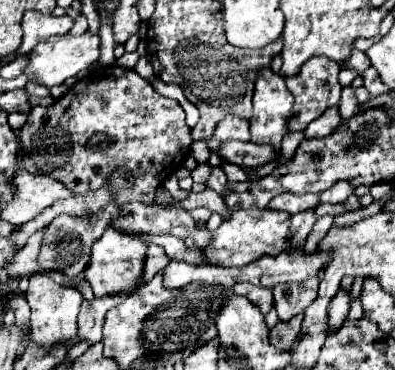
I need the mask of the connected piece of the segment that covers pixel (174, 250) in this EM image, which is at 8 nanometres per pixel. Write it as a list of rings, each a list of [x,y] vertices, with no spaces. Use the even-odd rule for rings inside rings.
[[[143,236],[145,242],[155,242],[159,246],[165,248],[165,252],[171,256],[171,258],[179,258],[179,260],[197,260],[199,264],[205,264],[203,258],[199,258],[199,250],[193,246],[193,248],[187,248],[183,240],[175,238],[175,236],[159,236],[159,238],[151,238],[151,236]]]

